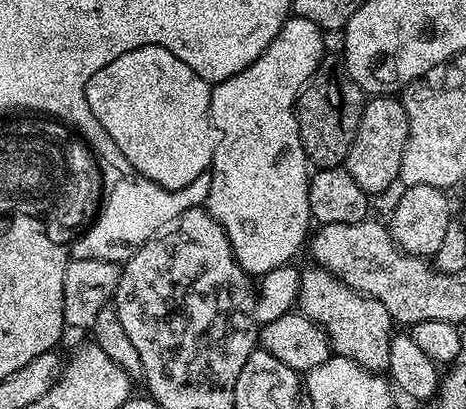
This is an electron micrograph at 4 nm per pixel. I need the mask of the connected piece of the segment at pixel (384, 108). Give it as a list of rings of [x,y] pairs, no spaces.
[[[393,95],[370,96],[363,107],[363,115],[343,168],[365,193],[376,195],[383,192],[400,178],[403,147],[407,147],[408,134],[407,111],[403,111],[400,99]]]

